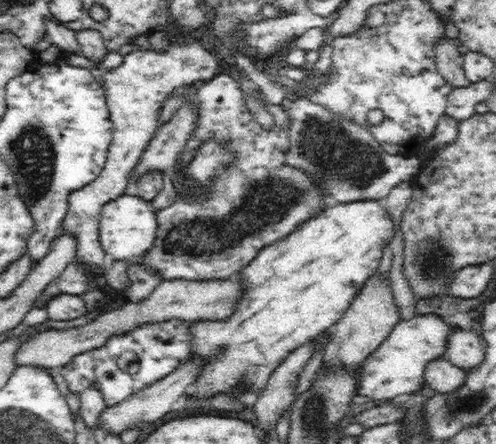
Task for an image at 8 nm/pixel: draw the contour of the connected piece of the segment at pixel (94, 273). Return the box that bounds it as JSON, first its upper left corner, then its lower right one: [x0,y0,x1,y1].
[58,35,219,281]

